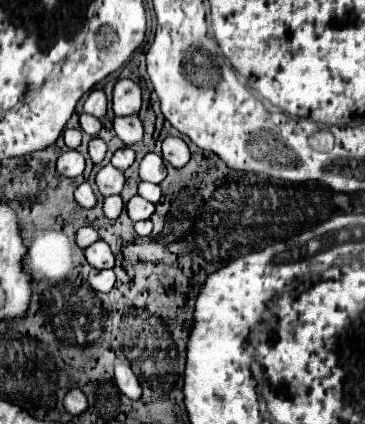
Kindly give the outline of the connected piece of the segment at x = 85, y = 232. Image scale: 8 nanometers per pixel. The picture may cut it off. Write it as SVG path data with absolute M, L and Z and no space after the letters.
M81 227L81 229L77 231L77 245L79 245L81 249L89 247L89 245L95 243L97 239L99 239L99 235L97 235L97 231L95 231L93 227Z

